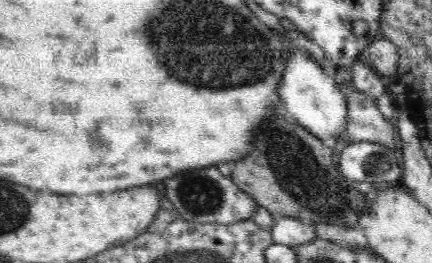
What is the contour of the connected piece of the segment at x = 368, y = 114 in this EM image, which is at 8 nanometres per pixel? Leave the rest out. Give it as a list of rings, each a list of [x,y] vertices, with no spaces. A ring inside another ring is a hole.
[[[351,69],[332,73],[334,80],[346,93],[350,110],[347,116],[347,139],[342,142],[375,143],[399,152],[399,140],[394,122],[385,119],[376,102],[364,92],[360,92],[352,83]]]

